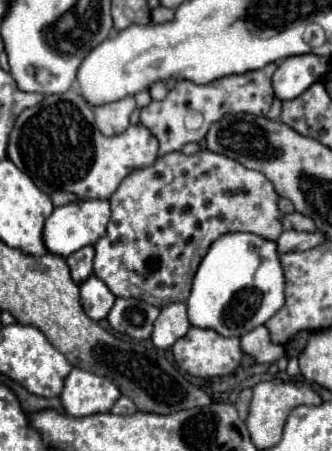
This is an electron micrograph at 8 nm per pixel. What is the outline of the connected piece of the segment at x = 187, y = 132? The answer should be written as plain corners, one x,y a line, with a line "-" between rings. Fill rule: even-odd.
269,63
263,69
247,71
241,75
227,75
207,85
195,85
191,81
177,81
163,101
151,101
151,105
141,111
141,125
145,125
159,141
159,157
171,151
181,151
185,143
205,139
209,125
219,121
223,115
229,115
229,113
267,115
273,103
271,75
275,69
277,65

